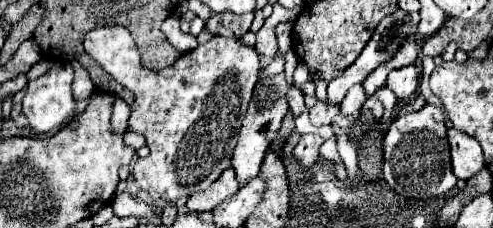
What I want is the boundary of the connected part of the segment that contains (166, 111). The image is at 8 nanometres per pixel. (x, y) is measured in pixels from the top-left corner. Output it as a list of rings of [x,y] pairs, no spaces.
[[[97,27],[85,35],[85,51],[123,87],[131,89],[135,101],[131,105],[129,129],[147,137],[151,155],[139,159],[133,167],[133,179],[155,201],[177,201],[179,197],[191,197],[205,191],[219,175],[231,165],[231,153],[237,145],[241,121],[245,117],[253,87],[259,79],[259,55],[253,47],[241,43],[241,39],[213,36],[197,49],[183,53],[173,65],[163,71],[151,71],[139,65],[139,53],[135,53],[135,41],[125,27]]]

